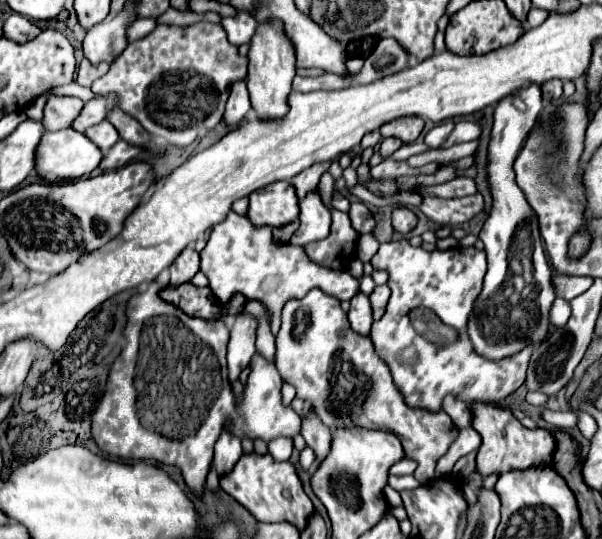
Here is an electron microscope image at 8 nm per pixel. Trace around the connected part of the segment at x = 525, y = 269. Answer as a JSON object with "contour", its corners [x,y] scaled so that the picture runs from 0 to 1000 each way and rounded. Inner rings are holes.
{"contour":[[[874,158],[870,165],[860,165],[857,173],[837,180],[821,206],[811,302],[811,336],[821,384],[797,429],[797,443],[804,447],[804,466],[811,473],[811,506],[797,547],[791,551],[784,588],[777,592],[777,625],[794,659],[824,670],[860,655],[874,640],[890,640],[907,625],[914,607],[914,573],[924,555],[917,495],[897,447],[890,395],[877,380],[867,351],[857,343],[850,314],[897,206],[897,158]]]}

